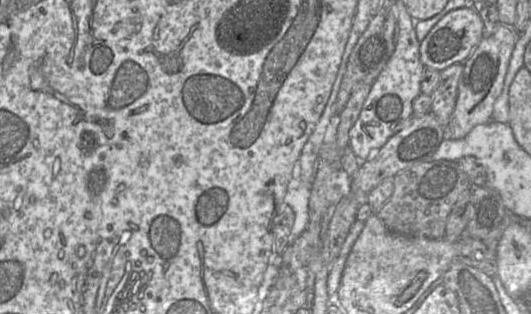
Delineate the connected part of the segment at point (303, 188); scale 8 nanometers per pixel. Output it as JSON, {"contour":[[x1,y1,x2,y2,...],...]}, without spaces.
{"contour":[[327,103,314,131,307,139,299,159,295,163,293,177,284,198,285,203,293,209,295,214,294,224,291,229,292,241,305,231,309,224,309,198,315,162,323,145,326,128,335,112,335,103,333,106]]}

